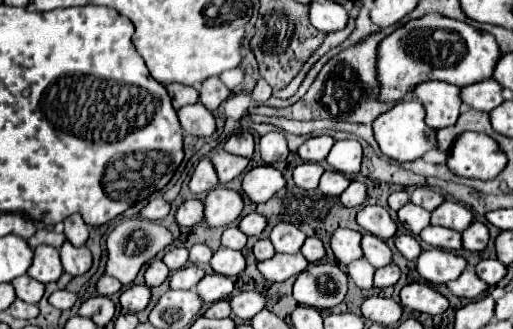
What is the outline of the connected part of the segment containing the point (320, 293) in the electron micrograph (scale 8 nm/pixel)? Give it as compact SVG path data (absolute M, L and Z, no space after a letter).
M317 262L317 264L309 264L307 270L297 276L295 286L293 286L293 298L303 306L313 306L317 310L329 310L337 306L339 302L343 302L347 290L349 290L347 274L339 266L329 264L329 262Z

